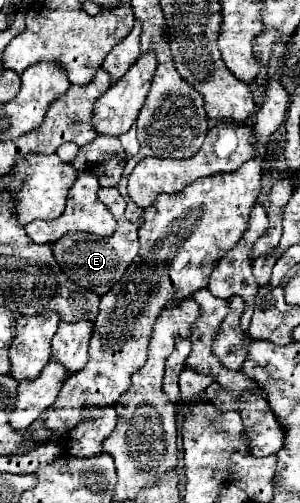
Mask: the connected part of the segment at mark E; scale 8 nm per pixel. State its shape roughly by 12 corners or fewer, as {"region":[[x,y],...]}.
{"region":[[116,188],[100,202],[116,218],[106,240],[86,232],[50,244],[54,260],[98,296],[138,254],[138,226],[124,216]]}

